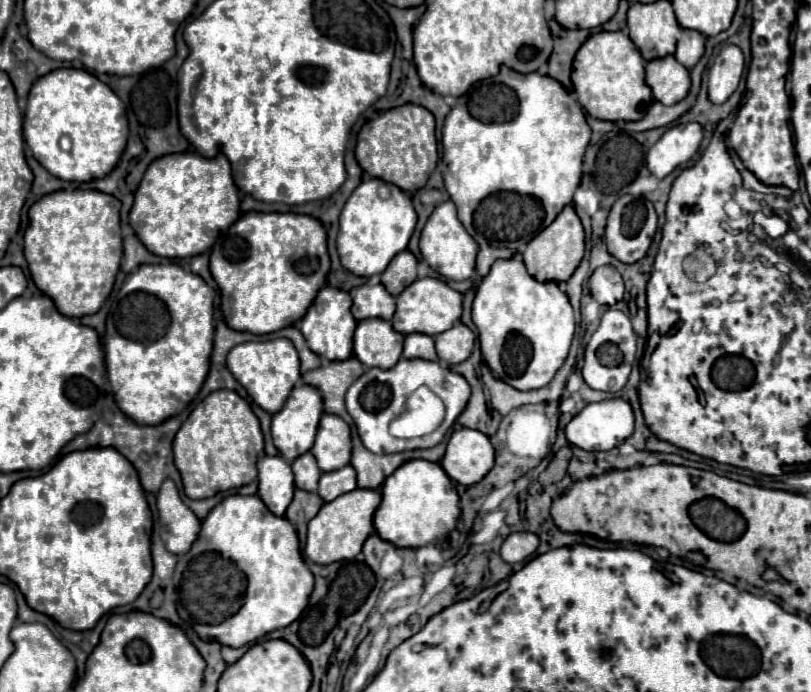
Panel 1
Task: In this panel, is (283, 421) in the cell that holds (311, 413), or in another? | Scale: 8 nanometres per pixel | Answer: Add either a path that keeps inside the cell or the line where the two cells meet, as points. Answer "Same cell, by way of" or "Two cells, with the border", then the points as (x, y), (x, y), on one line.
Same cell, by way of (298, 419)

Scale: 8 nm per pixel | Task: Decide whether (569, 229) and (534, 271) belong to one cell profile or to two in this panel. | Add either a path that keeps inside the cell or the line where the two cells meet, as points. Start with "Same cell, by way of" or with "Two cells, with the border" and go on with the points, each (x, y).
Same cell, by way of (557, 254)

